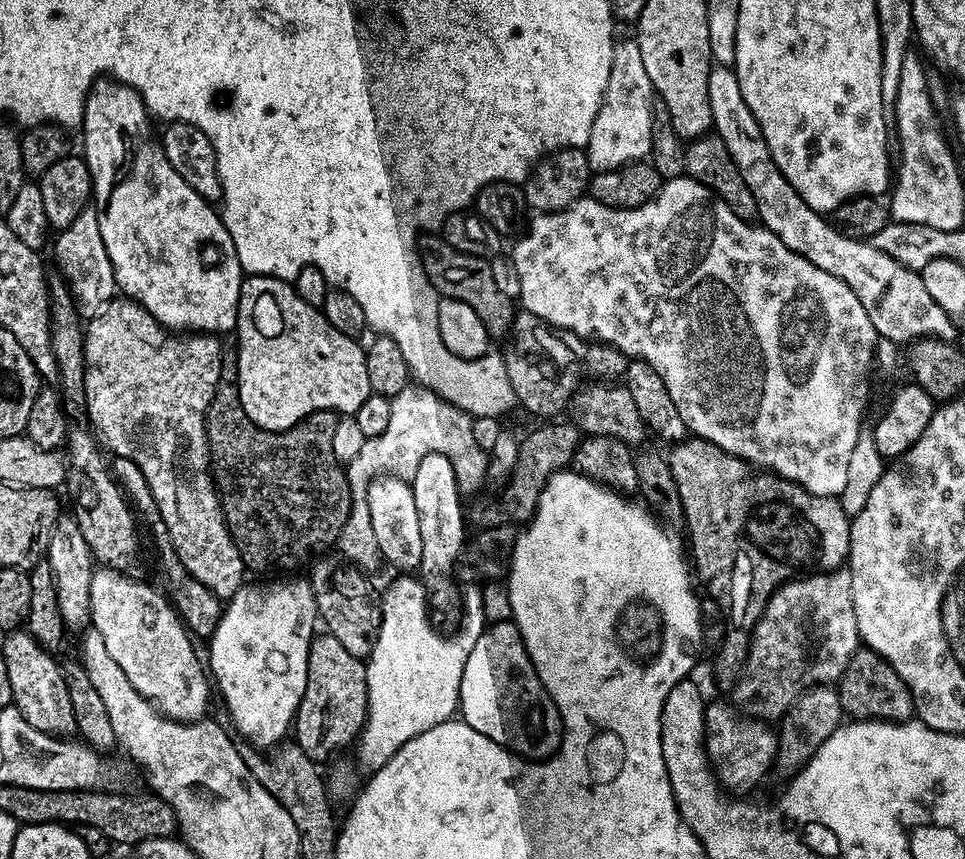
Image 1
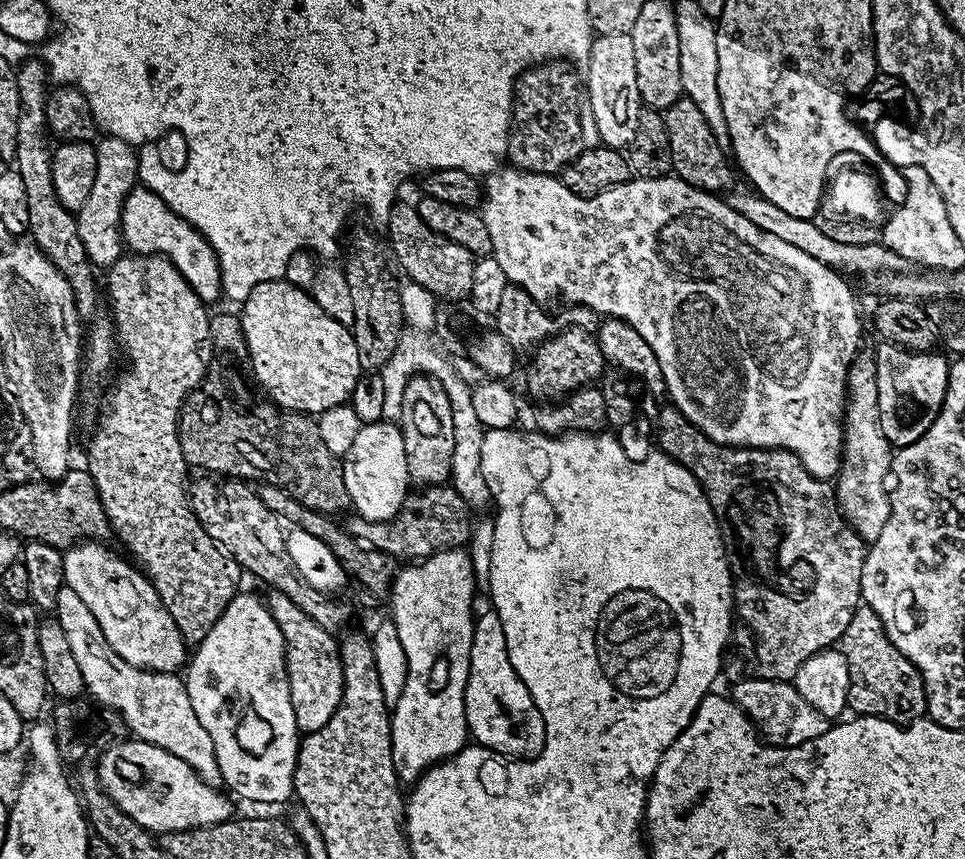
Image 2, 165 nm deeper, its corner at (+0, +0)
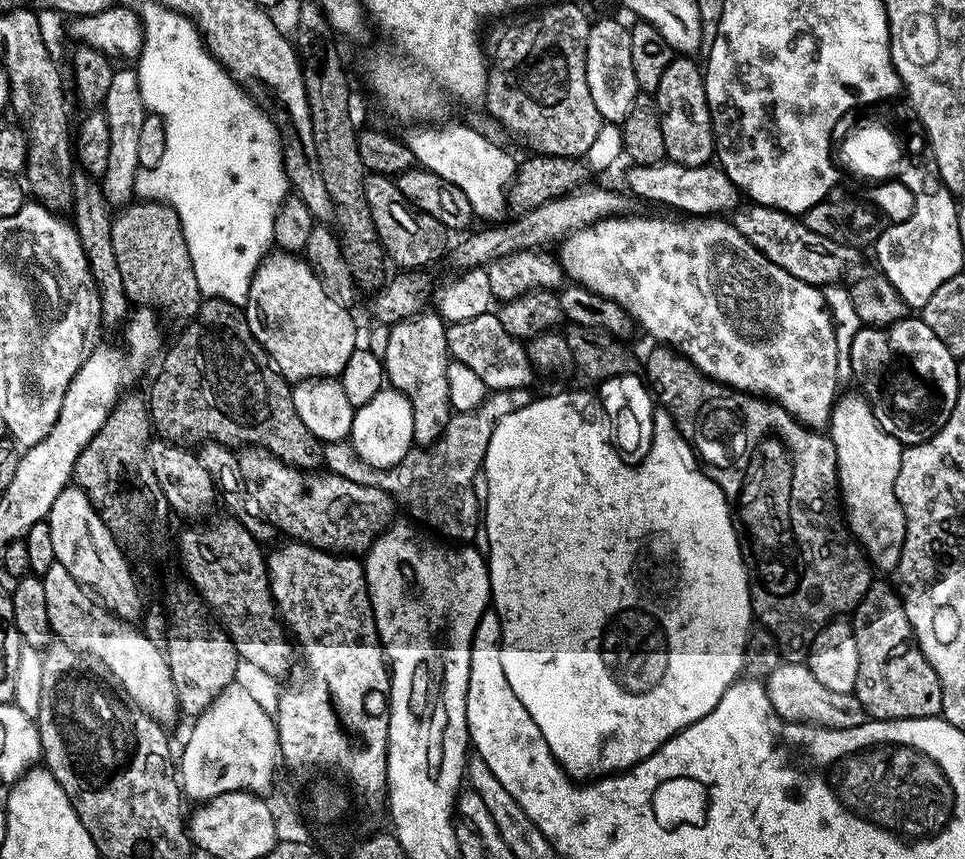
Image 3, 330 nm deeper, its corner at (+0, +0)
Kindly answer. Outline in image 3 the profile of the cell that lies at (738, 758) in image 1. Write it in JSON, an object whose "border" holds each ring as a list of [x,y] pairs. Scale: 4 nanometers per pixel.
{"border":[[[781,662],[778,670],[770,674],[766,687],[770,706],[774,706],[776,713],[792,724],[813,724],[815,728],[846,730],[854,726],[862,726],[864,721],[869,719],[862,702],[858,702],[855,692],[839,692],[822,686],[822,682],[814,678],[814,674],[804,662],[798,664]]]}

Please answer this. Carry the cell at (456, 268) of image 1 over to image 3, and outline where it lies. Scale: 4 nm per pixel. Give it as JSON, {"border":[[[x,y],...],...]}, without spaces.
{"border":[[[369,175],[364,182],[366,206],[370,206],[370,218],[374,218],[376,233],[387,257],[397,264],[400,270],[423,269],[445,255],[449,247],[449,229],[438,222],[438,218],[430,218],[430,214],[413,210],[408,199],[398,190],[395,179],[391,176]]]}

